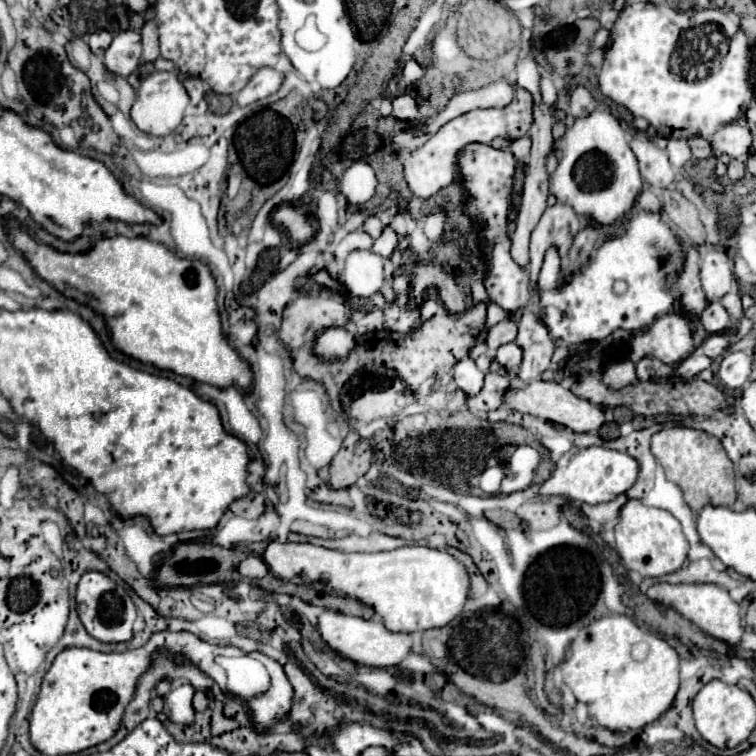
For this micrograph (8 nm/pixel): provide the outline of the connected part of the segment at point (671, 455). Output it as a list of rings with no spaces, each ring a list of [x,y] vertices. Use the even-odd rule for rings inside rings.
[[[672,427],[656,433],[650,443],[652,455],[664,467],[666,479],[676,483],[682,489],[684,501],[692,511],[700,511],[706,505],[714,507],[732,507],[736,501],[736,475],[732,461],[728,459],[722,443],[696,429],[688,427]]]

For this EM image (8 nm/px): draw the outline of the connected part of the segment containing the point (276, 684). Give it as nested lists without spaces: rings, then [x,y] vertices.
[[[254,653],[254,659],[258,659],[268,669],[272,685],[266,695],[248,703],[250,711],[254,713],[250,719],[254,719],[256,731],[270,731],[270,727],[274,727],[274,723],[278,723],[278,719],[282,719],[286,711],[290,711],[294,691],[290,689],[290,681],[286,679],[286,673],[278,661],[262,653]]]

